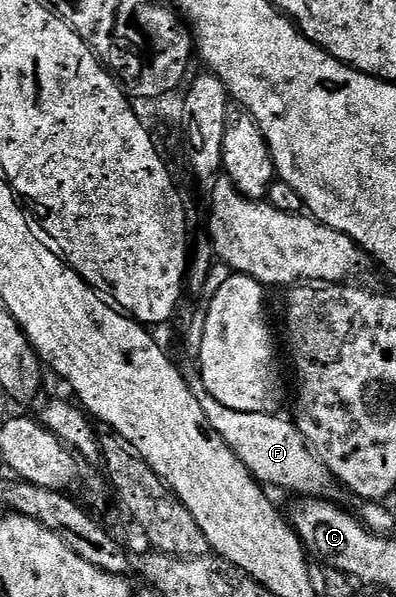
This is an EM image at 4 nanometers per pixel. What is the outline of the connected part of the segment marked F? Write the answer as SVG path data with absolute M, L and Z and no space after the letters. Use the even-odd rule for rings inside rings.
M201 386L194 391L194 396L196 401L200 401L200 409L204 409L204 417L211 429L227 443L232 453L236 453L236 457L240 457L240 461L259 483L287 487L290 491L299 491L302 497L334 497L340 491L340 484L334 474L323 463L319 463L318 456L310 450L289 418L277 419L274 413L261 415L228 409Z

